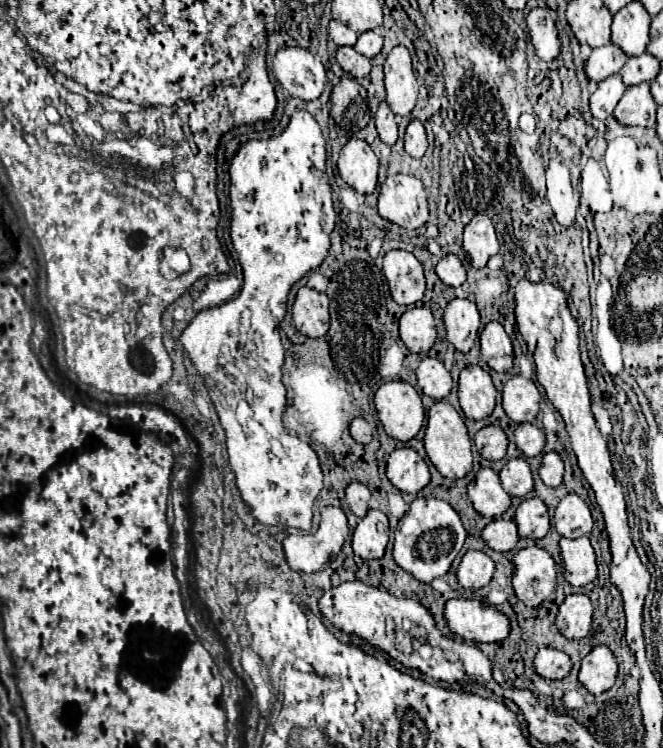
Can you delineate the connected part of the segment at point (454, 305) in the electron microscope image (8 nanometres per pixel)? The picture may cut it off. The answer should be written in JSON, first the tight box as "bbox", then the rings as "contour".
{"bbox":[443,300,479,352],"contour":[[[451,300],[443,314],[447,342],[455,346],[457,352],[469,352],[477,340],[479,332],[479,312],[471,300]]]}

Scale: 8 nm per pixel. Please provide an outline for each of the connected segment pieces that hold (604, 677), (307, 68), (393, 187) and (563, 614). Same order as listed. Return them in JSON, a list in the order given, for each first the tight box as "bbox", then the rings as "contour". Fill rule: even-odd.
[{"bbox":[577,646,617,696],"contour":[[[607,646],[593,648],[583,660],[577,674],[579,682],[595,696],[609,690],[617,678],[617,662]]]},{"bbox":[273,46,327,102],"contour":[[[299,46],[279,48],[273,70],[279,84],[287,88],[291,96],[305,102],[319,98],[327,82],[325,66],[309,50]]]},{"bbox":[377,174,429,230],"contour":[[[409,174],[387,176],[379,190],[377,210],[381,218],[407,230],[423,226],[429,218],[427,192],[423,182]]]},{"bbox":[555,594,593,640],"contour":[[[571,594],[559,606],[555,626],[565,638],[579,640],[587,636],[591,628],[591,616],[593,616],[593,606],[591,606],[589,596]]]}]

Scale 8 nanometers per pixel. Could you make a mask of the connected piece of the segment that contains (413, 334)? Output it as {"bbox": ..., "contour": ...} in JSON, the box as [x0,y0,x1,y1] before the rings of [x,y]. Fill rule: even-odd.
{"bbox":[399,306,437,356],"contour":[[[415,306],[399,318],[399,334],[409,352],[425,356],[433,342],[437,340],[435,320],[431,308]]]}

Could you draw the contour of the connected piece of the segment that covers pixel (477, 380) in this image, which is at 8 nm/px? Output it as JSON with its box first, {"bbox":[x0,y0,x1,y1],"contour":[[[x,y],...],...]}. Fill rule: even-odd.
{"bbox":[459,364,497,420],"contour":[[[477,364],[465,366],[459,376],[459,404],[467,418],[485,420],[495,408],[497,390],[491,376]]]}

